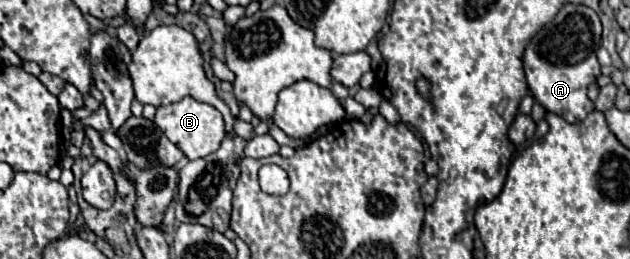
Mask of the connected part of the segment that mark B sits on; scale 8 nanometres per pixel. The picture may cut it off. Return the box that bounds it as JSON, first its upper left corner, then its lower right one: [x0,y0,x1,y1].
[154,97,226,159]

